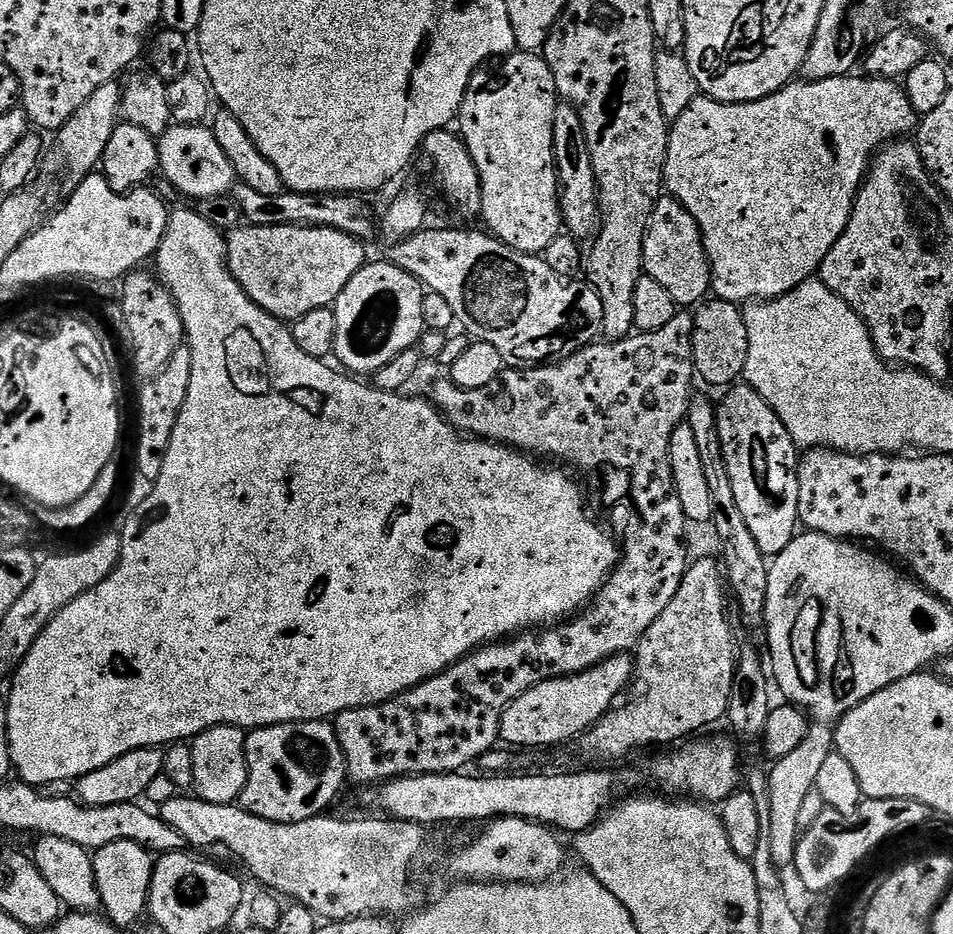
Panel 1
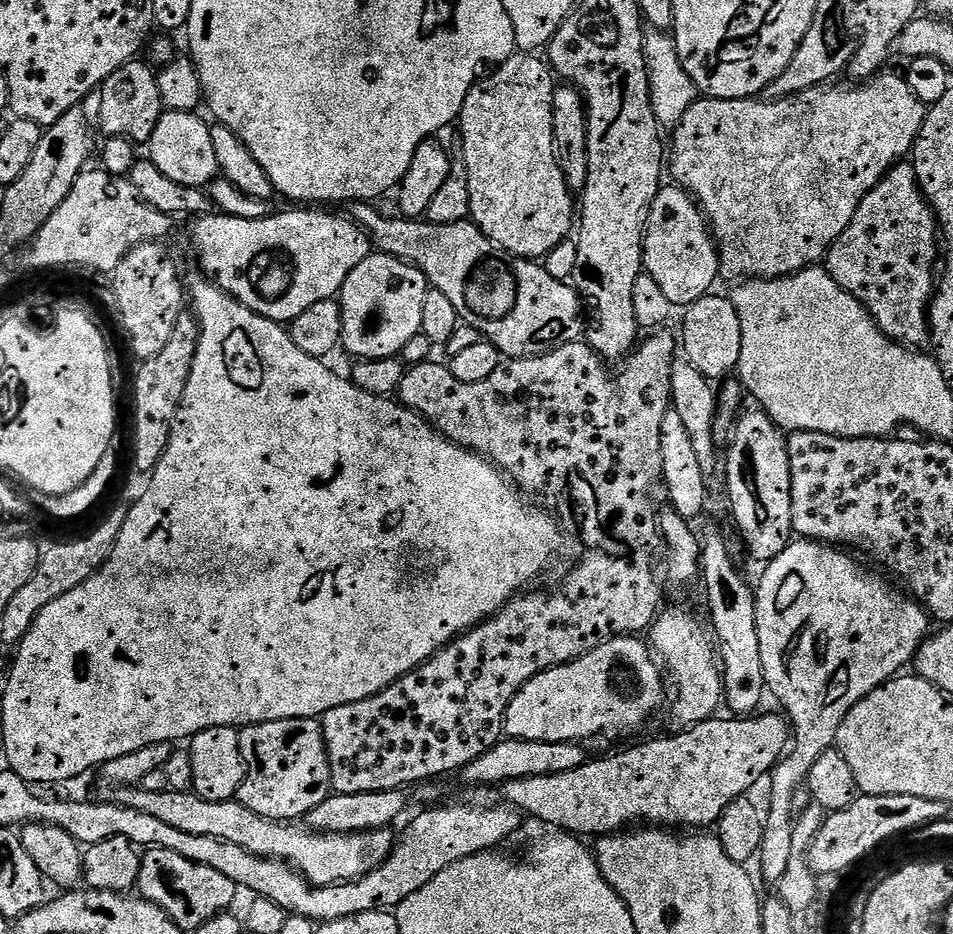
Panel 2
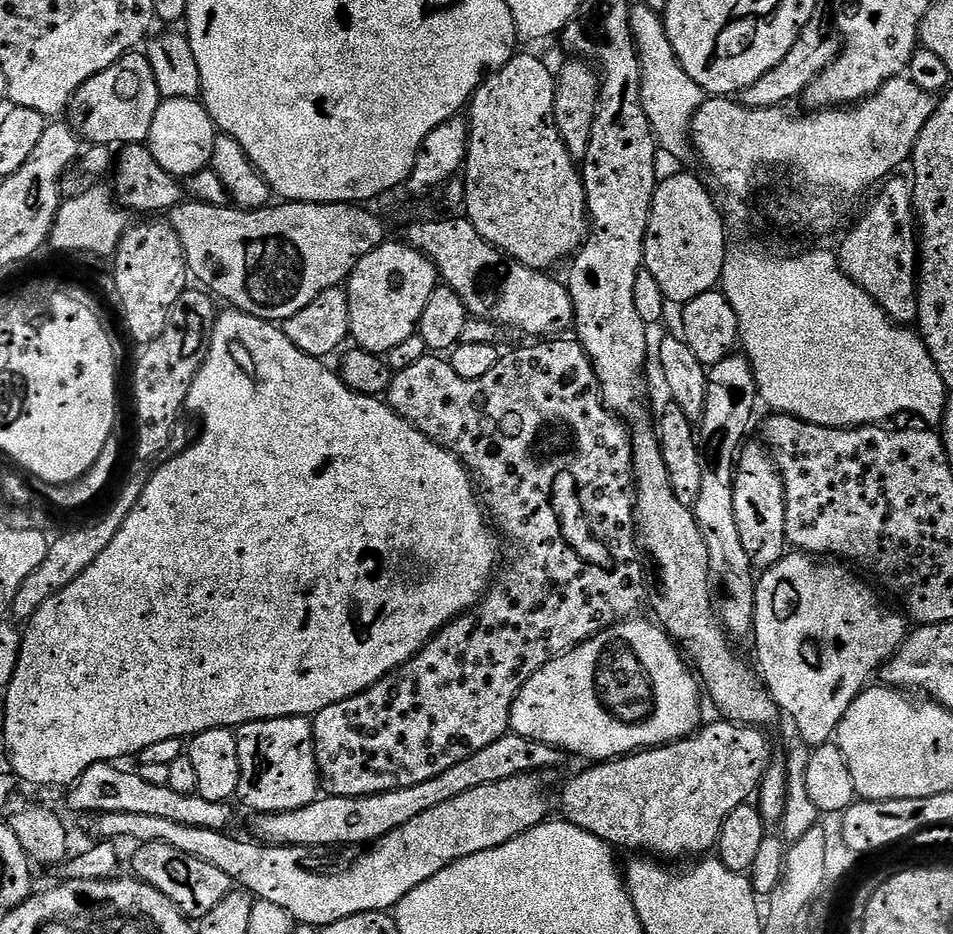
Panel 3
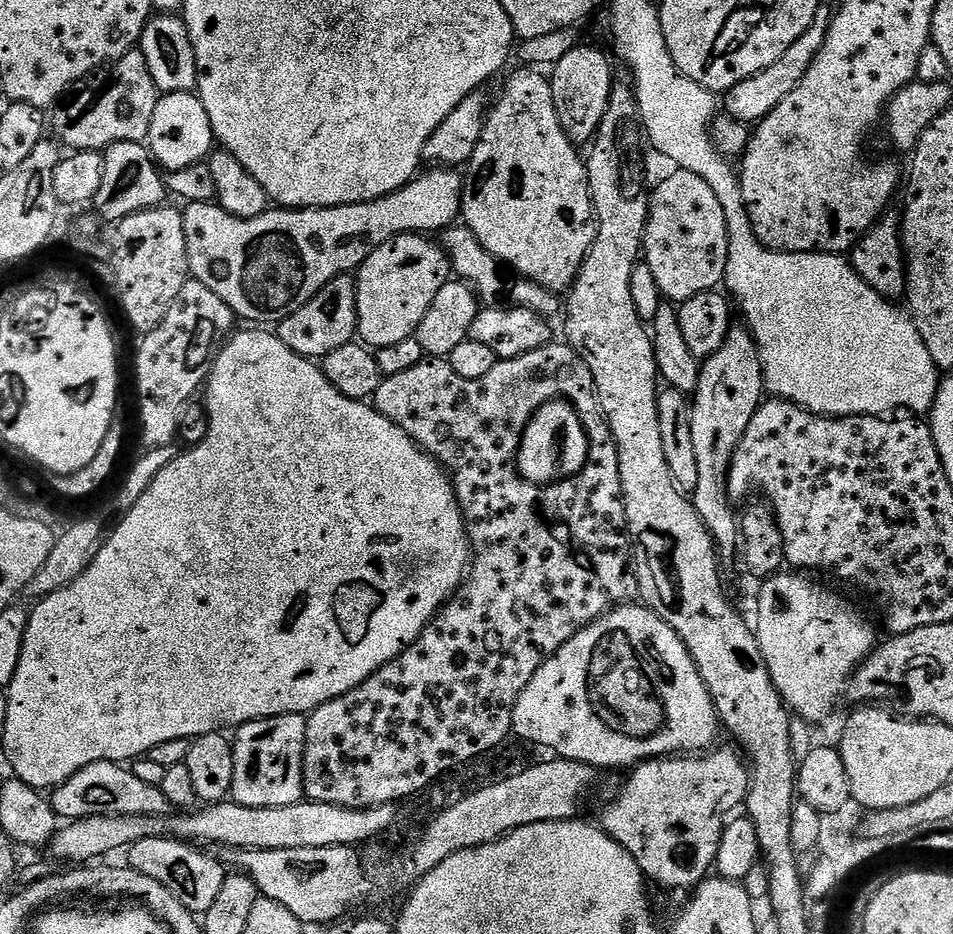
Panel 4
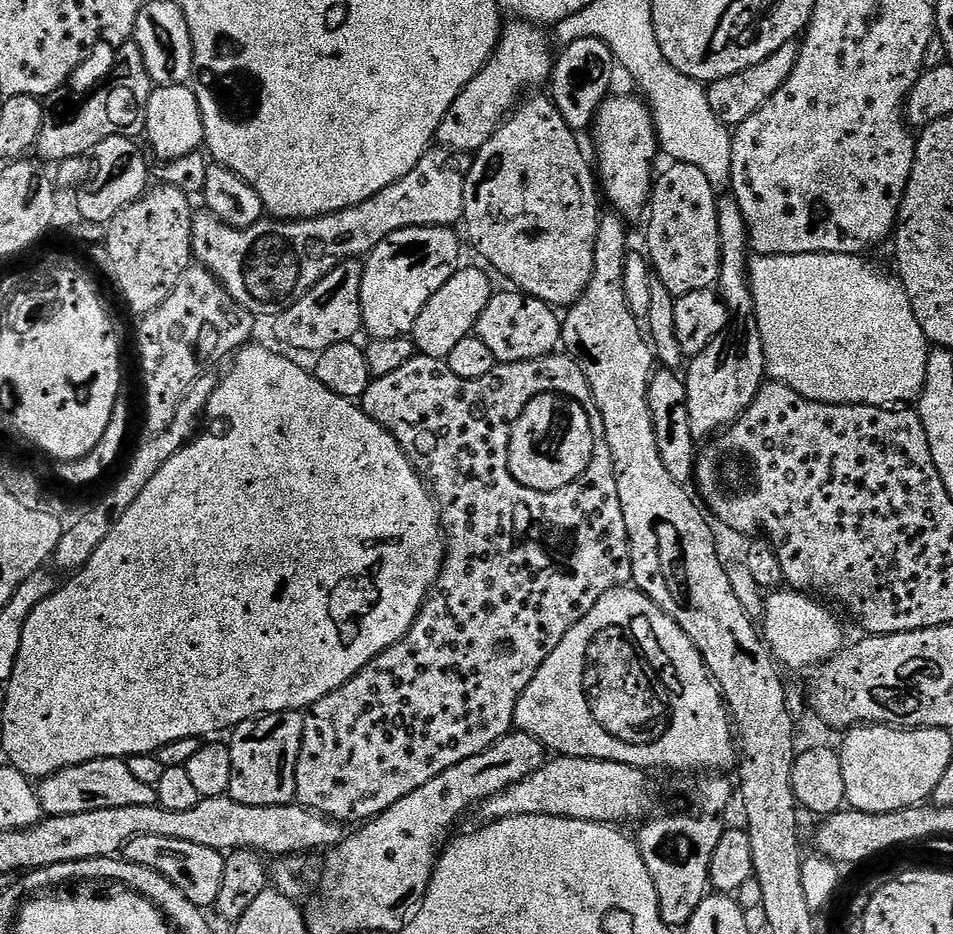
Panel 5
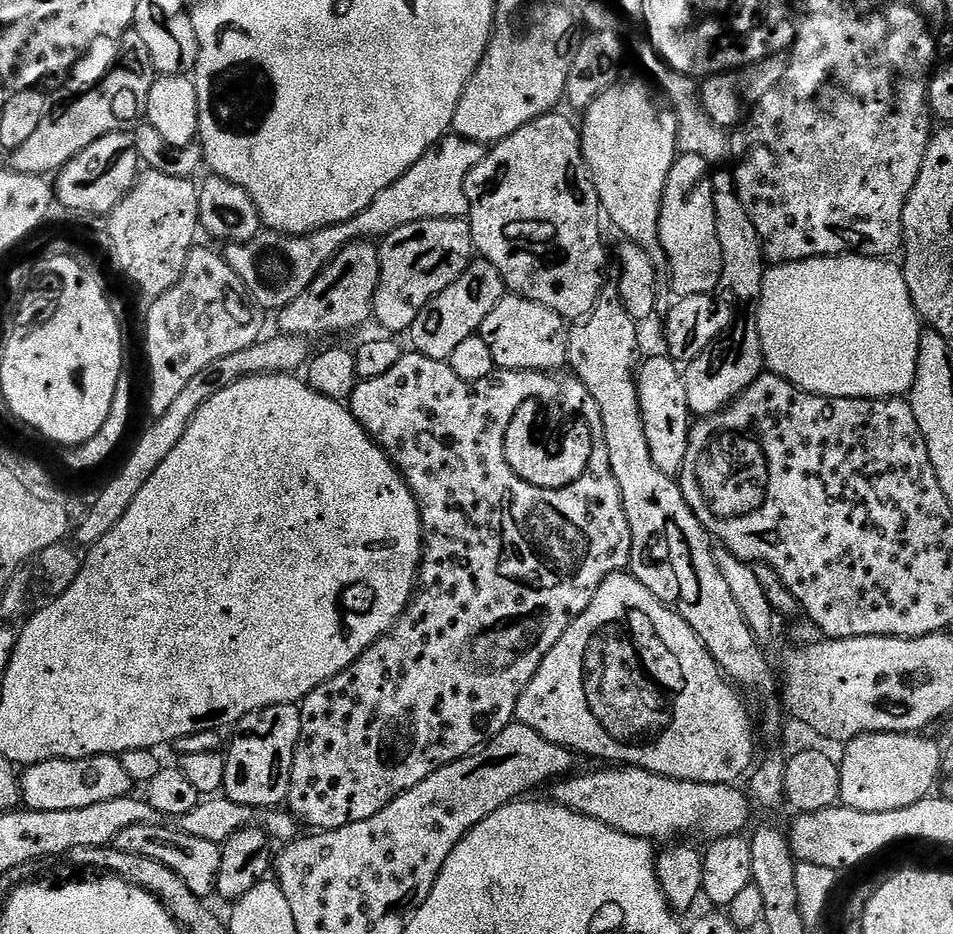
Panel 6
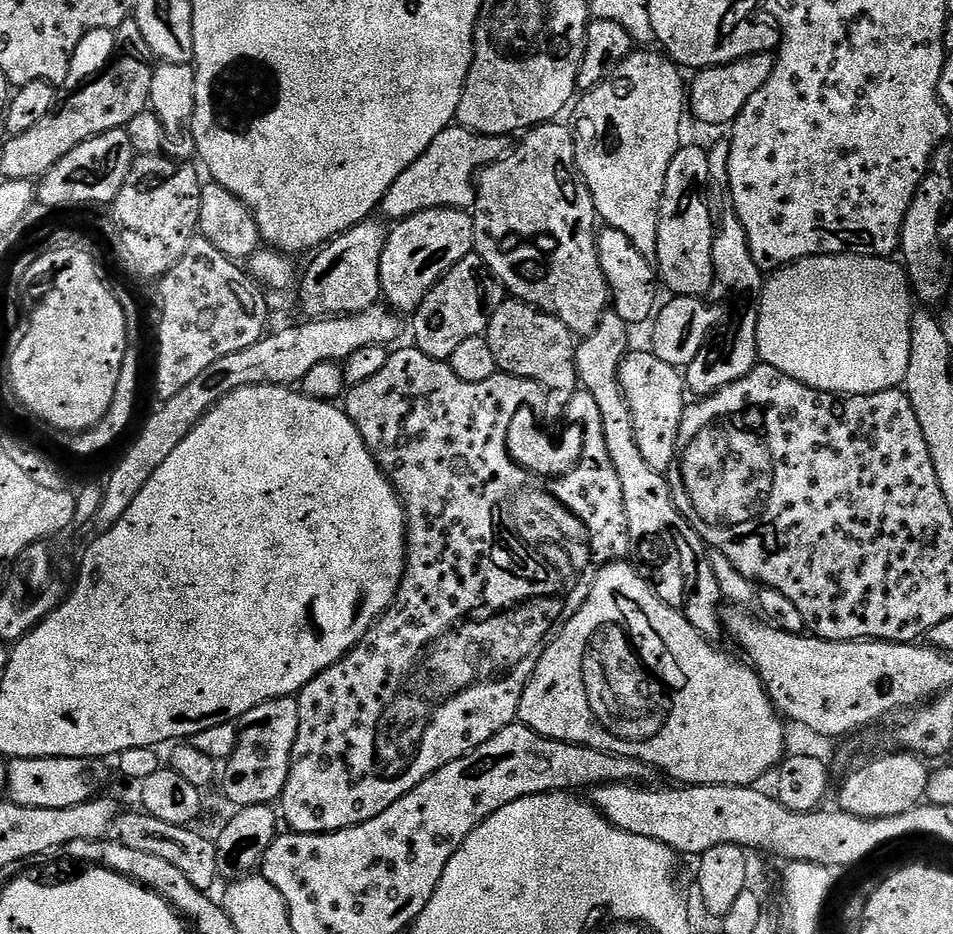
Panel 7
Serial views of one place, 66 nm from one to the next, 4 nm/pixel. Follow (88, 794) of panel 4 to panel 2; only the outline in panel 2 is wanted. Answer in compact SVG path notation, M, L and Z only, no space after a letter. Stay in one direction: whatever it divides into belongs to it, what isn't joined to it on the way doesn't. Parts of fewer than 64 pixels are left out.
M124 786L119 792L119 803L142 814L159 818L166 822L166 826L174 826L186 834L222 838L226 842L234 842L234 846L242 846L242 850L250 850L250 854L255 856L282 860L317 886L359 880L375 868L381 868L394 847L394 836L391 836L393 833L387 828L354 834L314 832L303 827L300 829L300 826L293 826L288 822L273 822L262 818L236 798L226 802L206 802L193 791L151 792L139 786Z

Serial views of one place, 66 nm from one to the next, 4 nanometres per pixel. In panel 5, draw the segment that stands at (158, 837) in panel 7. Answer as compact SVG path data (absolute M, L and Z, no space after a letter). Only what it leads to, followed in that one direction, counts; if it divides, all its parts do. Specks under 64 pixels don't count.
M142 834L138 838L130 838L122 849L123 859L130 862L138 862L142 866L150 866L150 870L158 870L194 906L208 910L215 905L218 898L218 890L222 890L222 870L224 869L225 853L218 850L210 850L210 846L197 846L194 842L182 842L178 838L158 838L155 834Z

